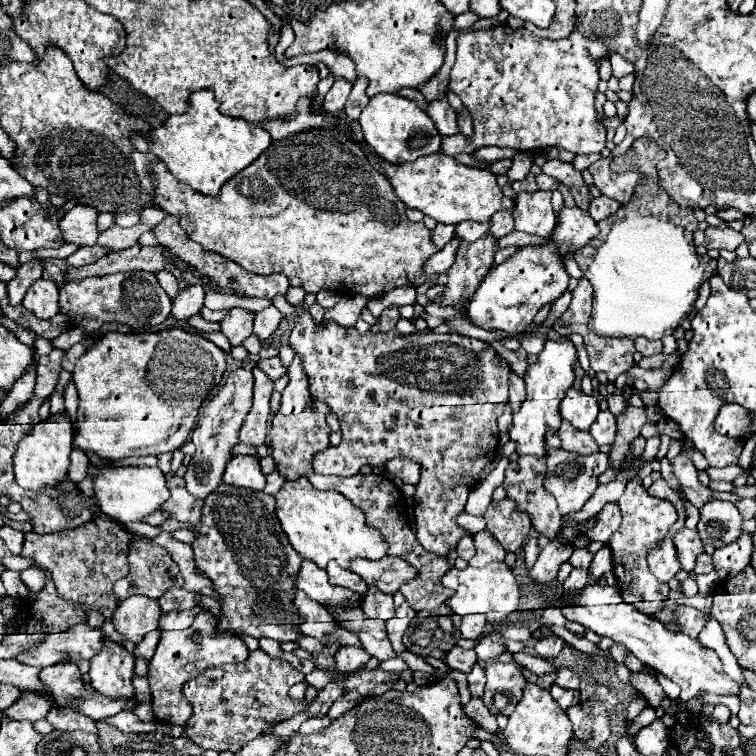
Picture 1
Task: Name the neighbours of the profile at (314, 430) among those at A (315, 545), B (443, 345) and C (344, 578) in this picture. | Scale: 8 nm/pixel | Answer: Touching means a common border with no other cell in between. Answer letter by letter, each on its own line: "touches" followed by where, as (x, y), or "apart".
A: touches (309, 482)
B: touches (318, 473)
C: apart

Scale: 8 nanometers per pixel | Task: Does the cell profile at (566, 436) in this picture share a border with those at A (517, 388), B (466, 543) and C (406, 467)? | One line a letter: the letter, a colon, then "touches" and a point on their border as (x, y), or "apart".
A: apart
B: apart
C: apart

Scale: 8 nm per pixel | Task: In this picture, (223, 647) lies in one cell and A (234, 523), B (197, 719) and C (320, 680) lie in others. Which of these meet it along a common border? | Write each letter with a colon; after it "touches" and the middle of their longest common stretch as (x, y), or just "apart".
A: touches (226, 630)
B: touches (197, 675)
C: apart

